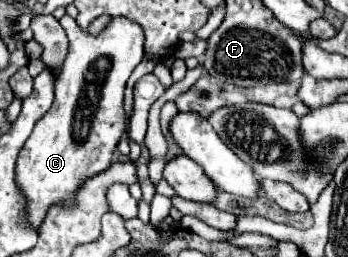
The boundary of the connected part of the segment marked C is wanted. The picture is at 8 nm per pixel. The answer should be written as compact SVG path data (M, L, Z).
M71 16L60 18L62 28L68 36L68 56L62 64L60 78L56 80L54 90L54 104L52 108L36 122L30 138L26 140L24 148L18 154L16 162L16 186L26 198L26 216L28 224L38 232L40 224L44 222L48 210L52 206L70 204L76 190L92 176L104 172L112 164L114 150L124 134L126 120L124 120L124 88L132 74L132 70L140 64L144 56L144 32L142 28L120 16L112 18L106 28L97 37L80 30L76 20Z

